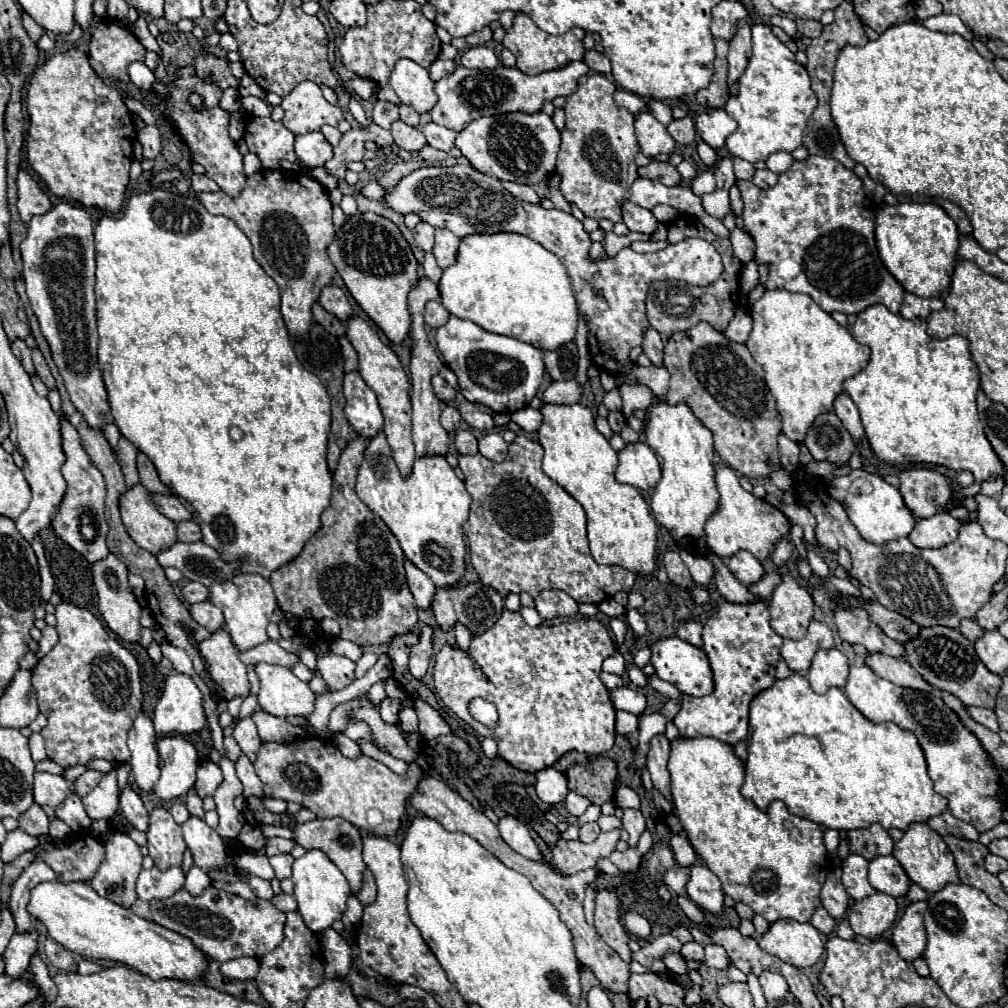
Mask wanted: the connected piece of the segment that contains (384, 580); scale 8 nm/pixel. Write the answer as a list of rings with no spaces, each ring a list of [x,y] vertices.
[[[360,435],[346,445],[334,471],[332,505],[322,513],[320,531],[292,563],[274,571],[270,577],[282,611],[318,621],[332,617],[340,623],[340,637],[362,647],[388,645],[394,635],[408,633],[418,621],[418,607],[404,577],[404,553],[384,521],[354,491],[356,473],[368,441],[368,437]]]

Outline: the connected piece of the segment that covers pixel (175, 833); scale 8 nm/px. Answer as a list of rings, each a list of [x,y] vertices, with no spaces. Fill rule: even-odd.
[[[158,807],[150,813],[150,827],[146,835],[148,835],[148,851],[156,867],[168,869],[182,863],[186,843],[182,839],[180,825],[172,819],[168,809]]]

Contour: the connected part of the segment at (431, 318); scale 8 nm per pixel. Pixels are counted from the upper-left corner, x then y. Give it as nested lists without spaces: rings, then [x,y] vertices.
[[[430,301],[426,305],[426,311],[424,311],[426,325],[430,325],[430,327],[442,327],[448,321],[448,317],[450,317],[450,313],[442,307],[440,301]]]

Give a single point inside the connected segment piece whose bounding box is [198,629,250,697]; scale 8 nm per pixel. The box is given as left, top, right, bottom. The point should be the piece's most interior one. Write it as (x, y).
(219, 653)

